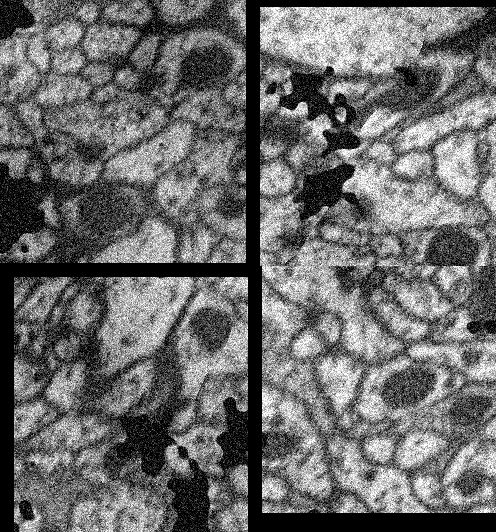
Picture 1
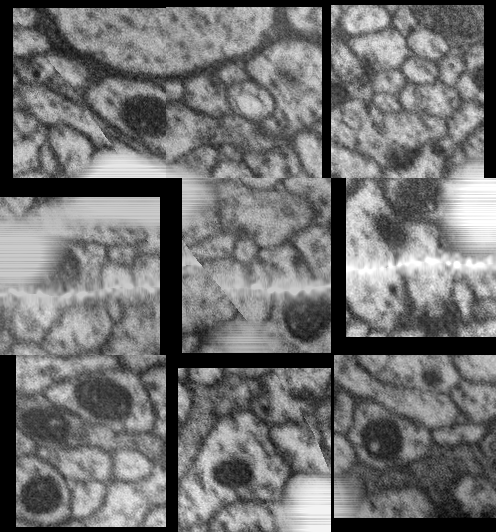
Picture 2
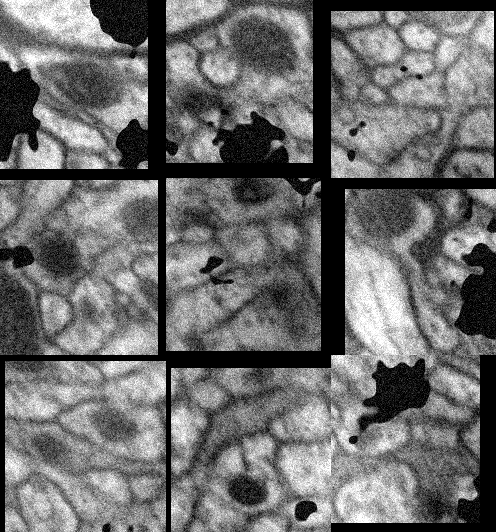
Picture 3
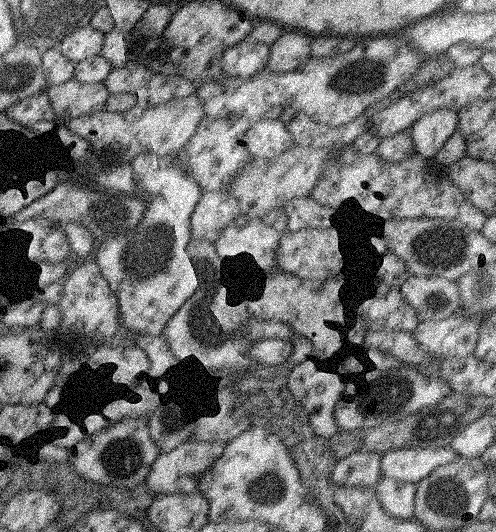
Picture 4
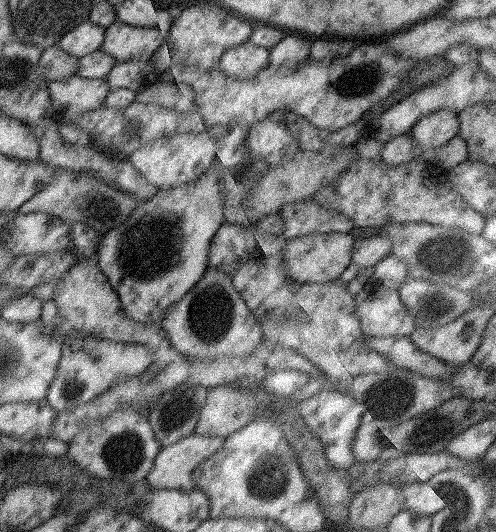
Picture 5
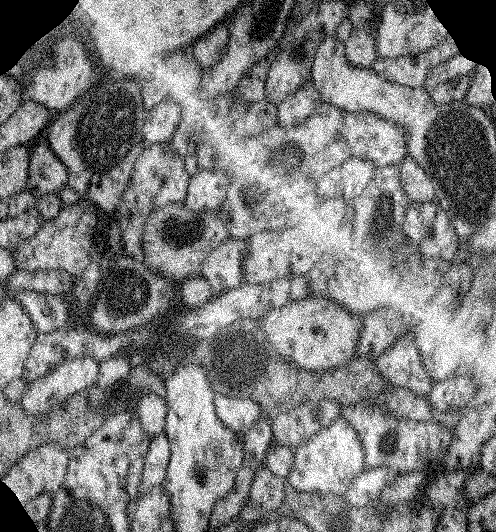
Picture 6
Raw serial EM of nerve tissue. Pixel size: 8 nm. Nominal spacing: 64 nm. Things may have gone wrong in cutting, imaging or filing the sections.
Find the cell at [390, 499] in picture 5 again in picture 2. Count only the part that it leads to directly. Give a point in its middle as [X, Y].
[129, 465]

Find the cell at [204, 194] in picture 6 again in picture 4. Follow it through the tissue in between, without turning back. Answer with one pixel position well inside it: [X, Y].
[269, 139]

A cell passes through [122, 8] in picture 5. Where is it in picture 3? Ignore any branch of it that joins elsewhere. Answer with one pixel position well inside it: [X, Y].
[343, 16]

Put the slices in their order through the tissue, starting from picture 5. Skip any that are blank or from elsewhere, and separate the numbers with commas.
5, 4, 2, 1, 3, 6

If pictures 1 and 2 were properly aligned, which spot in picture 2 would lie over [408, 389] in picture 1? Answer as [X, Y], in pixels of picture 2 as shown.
[106, 402]

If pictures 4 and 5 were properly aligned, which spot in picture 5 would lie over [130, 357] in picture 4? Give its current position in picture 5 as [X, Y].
[131, 353]

